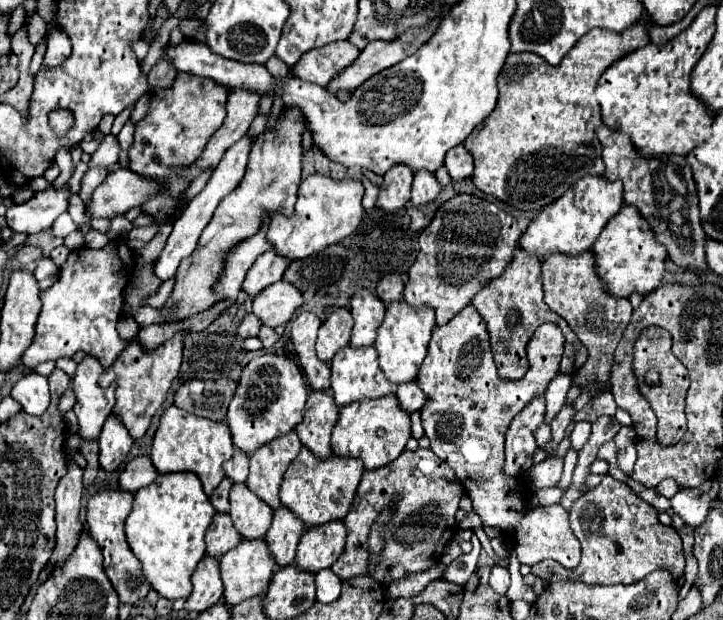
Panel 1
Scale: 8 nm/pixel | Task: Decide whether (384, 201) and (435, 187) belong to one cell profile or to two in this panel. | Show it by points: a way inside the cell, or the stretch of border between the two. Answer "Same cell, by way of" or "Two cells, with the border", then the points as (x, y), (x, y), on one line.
Two cells, with the border (410, 201), (415, 171)

